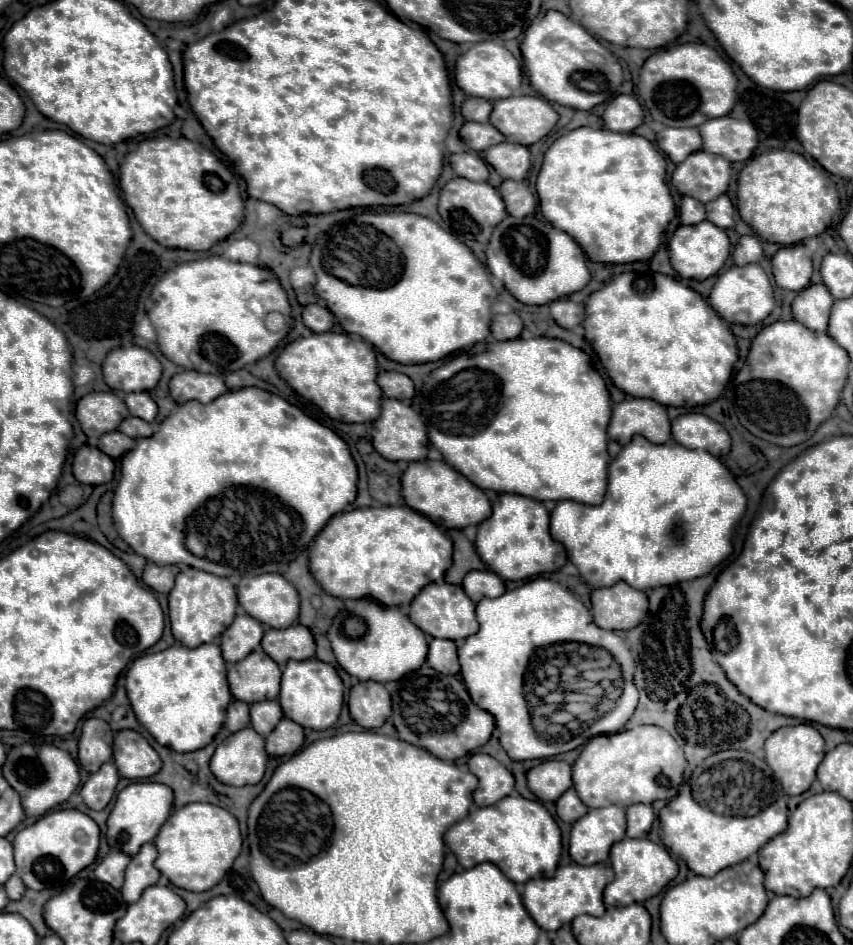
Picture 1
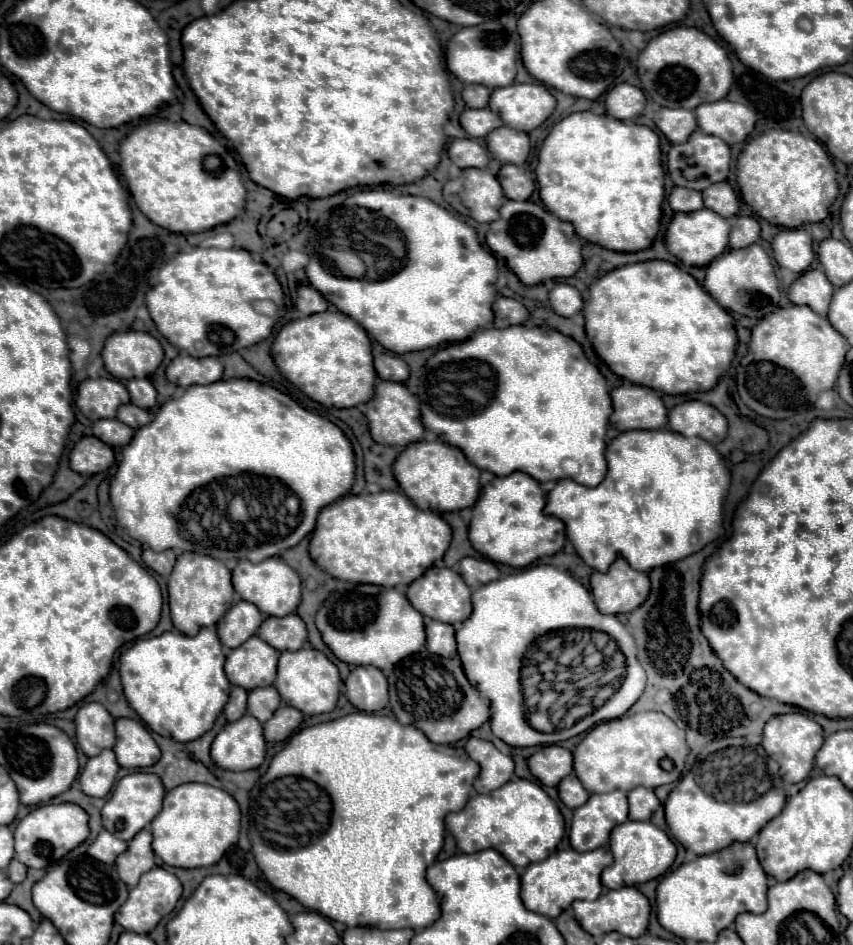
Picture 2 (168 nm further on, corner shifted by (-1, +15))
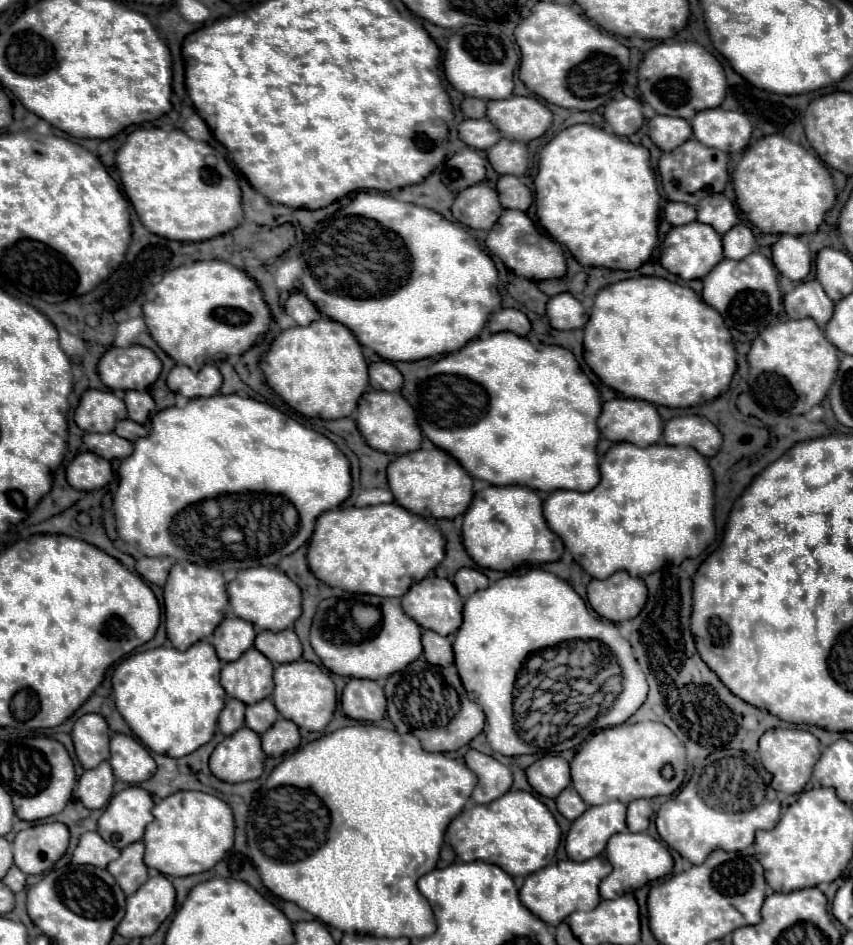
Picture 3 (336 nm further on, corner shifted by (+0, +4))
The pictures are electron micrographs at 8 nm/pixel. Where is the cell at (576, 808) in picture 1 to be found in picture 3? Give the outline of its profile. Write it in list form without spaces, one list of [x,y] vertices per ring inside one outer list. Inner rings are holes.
[[[565,788],[556,798],[557,810],[567,818],[567,820],[575,820],[577,816],[581,816],[587,810],[587,804],[581,800],[581,796],[575,792],[575,788]]]

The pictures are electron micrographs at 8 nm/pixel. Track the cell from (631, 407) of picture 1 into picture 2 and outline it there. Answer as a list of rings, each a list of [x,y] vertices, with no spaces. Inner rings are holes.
[[[624,383],[612,391],[612,405],[614,413],[610,415],[610,423],[618,431],[662,429],[668,423],[664,403],[650,387]]]

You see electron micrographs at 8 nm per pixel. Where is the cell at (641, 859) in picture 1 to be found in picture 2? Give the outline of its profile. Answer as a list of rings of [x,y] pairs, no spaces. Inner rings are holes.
[[[626,821],[616,825],[610,835],[610,851],[614,855],[614,863],[602,871],[602,885],[608,889],[620,889],[622,885],[632,887],[656,879],[664,875],[676,859],[676,845],[650,821]]]

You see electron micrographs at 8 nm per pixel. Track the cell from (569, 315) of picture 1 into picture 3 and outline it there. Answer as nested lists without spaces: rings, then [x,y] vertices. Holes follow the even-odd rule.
[[[569,292],[549,298],[547,316],[549,316],[549,324],[555,330],[575,330],[575,328],[583,328],[587,322],[587,312],[583,310],[581,302],[573,298]]]

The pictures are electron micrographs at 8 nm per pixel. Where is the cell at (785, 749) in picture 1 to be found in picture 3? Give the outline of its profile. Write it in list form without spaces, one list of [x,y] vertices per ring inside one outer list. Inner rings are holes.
[[[773,728],[761,736],[759,754],[765,770],[773,774],[773,780],[771,780],[773,788],[785,794],[799,794],[811,778],[811,770],[821,756],[821,746],[819,746],[819,740],[807,730]]]

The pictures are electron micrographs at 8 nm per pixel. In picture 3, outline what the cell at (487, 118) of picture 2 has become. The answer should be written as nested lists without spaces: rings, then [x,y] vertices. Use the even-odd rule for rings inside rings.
[[[487,118],[463,120],[459,124],[459,138],[475,150],[487,150],[493,144],[497,144],[497,140],[501,138],[501,132]]]

